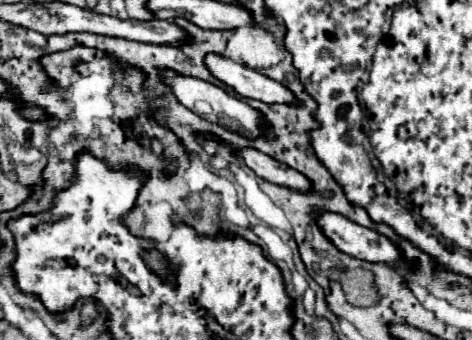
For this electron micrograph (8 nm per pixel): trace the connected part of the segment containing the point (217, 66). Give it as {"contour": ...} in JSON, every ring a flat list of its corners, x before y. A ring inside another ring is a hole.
{"contour":[[208,54,208,56,204,56,204,64,214,78,218,78,220,82,230,86,244,98,262,100,268,104,274,104,274,102,296,104,292,92,288,92,288,88,284,88,280,82,276,82,252,68,246,68,228,56]]}

